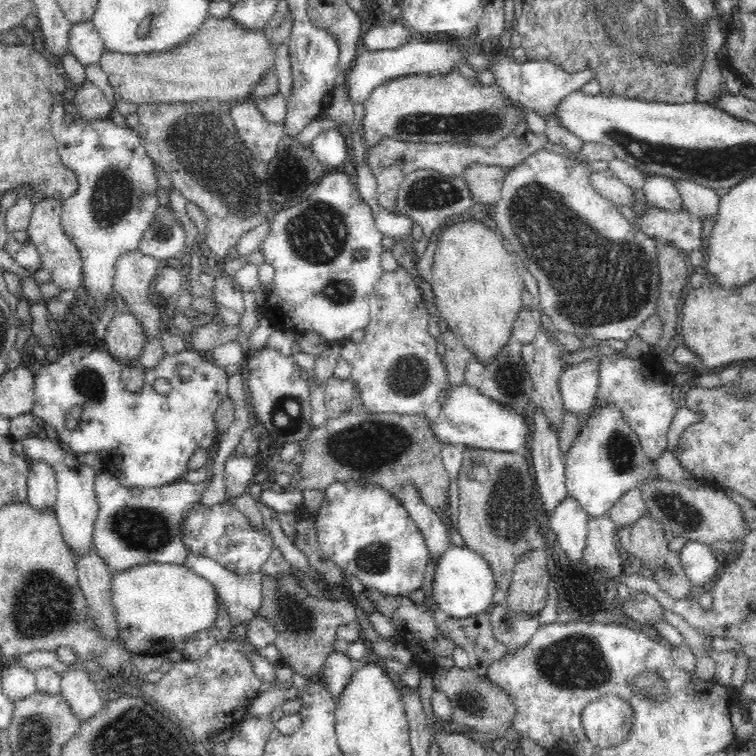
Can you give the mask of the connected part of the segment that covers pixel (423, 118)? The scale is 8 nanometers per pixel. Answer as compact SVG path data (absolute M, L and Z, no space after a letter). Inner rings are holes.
M458 72L448 76L402 76L391 78L377 84L361 102L364 106L362 120L358 123L361 140L366 150L372 150L384 138L402 140L404 142L442 142L470 141L488 146L503 137L515 123L515 118L522 115L519 109L504 103L504 94L498 86L477 85Z

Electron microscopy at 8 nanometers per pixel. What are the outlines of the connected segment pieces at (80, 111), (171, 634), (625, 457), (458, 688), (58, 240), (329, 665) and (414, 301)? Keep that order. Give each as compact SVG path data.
M90 81L76 90L74 94L74 113L76 119L92 122L98 119L109 118L112 106L110 99Z
M154 563L132 568L113 579L112 591L120 621L121 649L134 655L145 653L142 650L144 648L142 642L156 642L156 640L160 640L160 644L190 642L196 634L210 630L220 617L221 600L212 581L178 564Z
M600 410L564 456L564 482L568 498L581 506L590 520L609 516L609 510L638 481L653 474L652 460L642 450L636 435L625 426L617 410Z
M454 666L445 671L436 670L433 679L434 689L446 693L450 698L454 723L466 724L482 733L502 733L509 726L514 709L510 707L504 691L496 687L487 676L478 677L471 669L462 670Z
M47 197L34 208L27 232L38 250L42 267L52 273L52 282L61 286L62 289L73 289L84 282L87 272L75 241L64 231L61 222L62 210L62 201Z
M333 652L324 665L321 683L330 692L332 699L339 702L342 693L356 672L356 667L345 653Z
M407 270L397 274L384 273L369 294L371 319L366 334L359 344L357 357L353 360L351 379L358 379L356 393L359 406L368 414L404 413L418 414L438 400L438 393L444 389L447 373L442 357L436 353L437 340L429 332L428 313L422 302L419 288Z

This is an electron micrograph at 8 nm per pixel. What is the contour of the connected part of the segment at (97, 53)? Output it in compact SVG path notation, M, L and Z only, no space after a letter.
M91 21L72 26L69 34L69 51L84 68L96 66L106 54L106 47Z

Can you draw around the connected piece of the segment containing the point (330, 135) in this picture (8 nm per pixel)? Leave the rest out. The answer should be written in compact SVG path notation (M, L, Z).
M333 128L319 134L312 141L312 150L316 158L328 171L339 170L348 158L346 138L340 129Z

